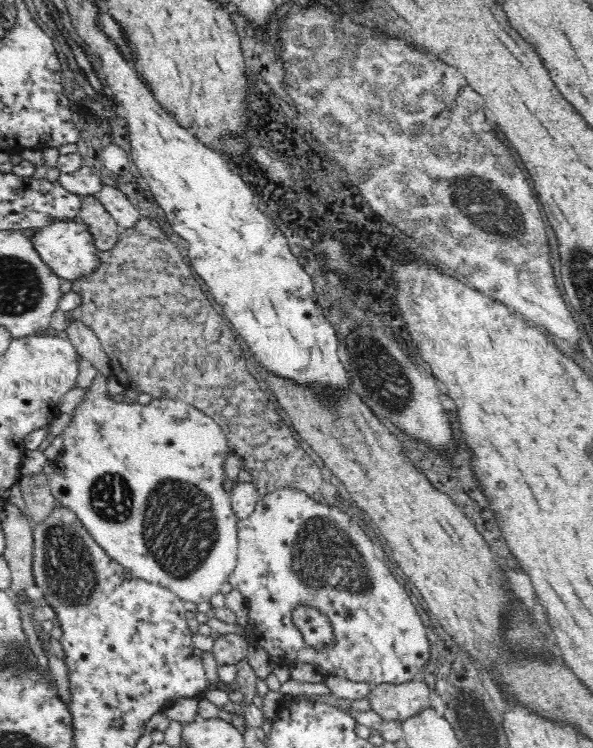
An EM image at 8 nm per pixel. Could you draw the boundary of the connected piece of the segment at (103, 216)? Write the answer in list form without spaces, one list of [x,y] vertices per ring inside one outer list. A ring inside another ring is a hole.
[[[95,196],[82,197],[77,220],[88,225],[98,252],[110,250],[118,242],[121,228]]]

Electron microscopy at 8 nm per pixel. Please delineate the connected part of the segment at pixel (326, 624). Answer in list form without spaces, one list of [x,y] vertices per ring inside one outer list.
[[[298,606],[292,612],[292,621],[302,634],[304,643],[314,650],[332,646],[336,640],[331,620],[312,606]]]

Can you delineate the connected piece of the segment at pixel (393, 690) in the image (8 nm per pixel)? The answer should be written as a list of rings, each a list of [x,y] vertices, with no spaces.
[[[424,681],[373,685],[368,694],[373,713],[380,719],[402,722],[430,707],[430,688]]]

